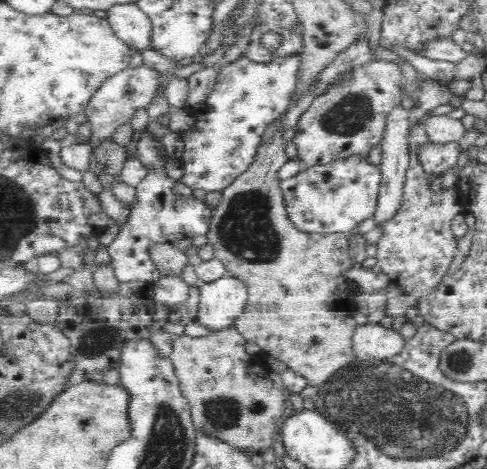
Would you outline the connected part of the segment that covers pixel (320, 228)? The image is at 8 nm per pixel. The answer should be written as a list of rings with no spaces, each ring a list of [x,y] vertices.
[[[354,157],[336,161],[332,165],[306,168],[296,177],[281,182],[285,216],[295,231],[320,235],[347,234],[359,223],[375,215],[381,173],[378,167],[372,167],[362,159]]]

